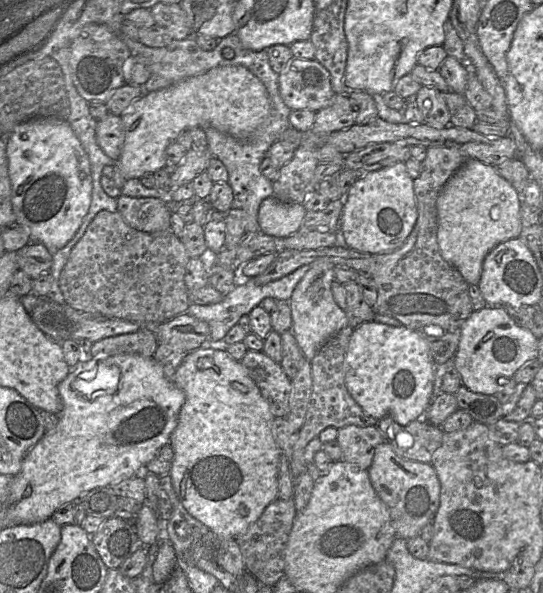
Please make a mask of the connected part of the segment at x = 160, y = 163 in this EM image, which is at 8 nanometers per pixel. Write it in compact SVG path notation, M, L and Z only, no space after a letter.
M220 66L186 78L160 90L147 92L120 115L124 143L115 161L113 180L121 189L126 180L140 179L165 166L166 147L182 131L213 127L239 140L248 139L270 112L264 84L243 66Z

